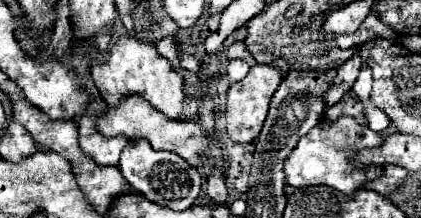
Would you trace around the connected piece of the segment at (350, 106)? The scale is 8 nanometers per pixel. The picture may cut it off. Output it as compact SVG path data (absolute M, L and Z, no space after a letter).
M354 91L346 93L344 99L342 99L342 103L340 103L340 105L334 105L334 107L326 113L326 117L332 119L334 113L336 113L336 117L340 117L340 115L352 115L358 123L366 125L366 117L364 117L364 113L362 113L362 101L358 101L358 95L356 95Z

